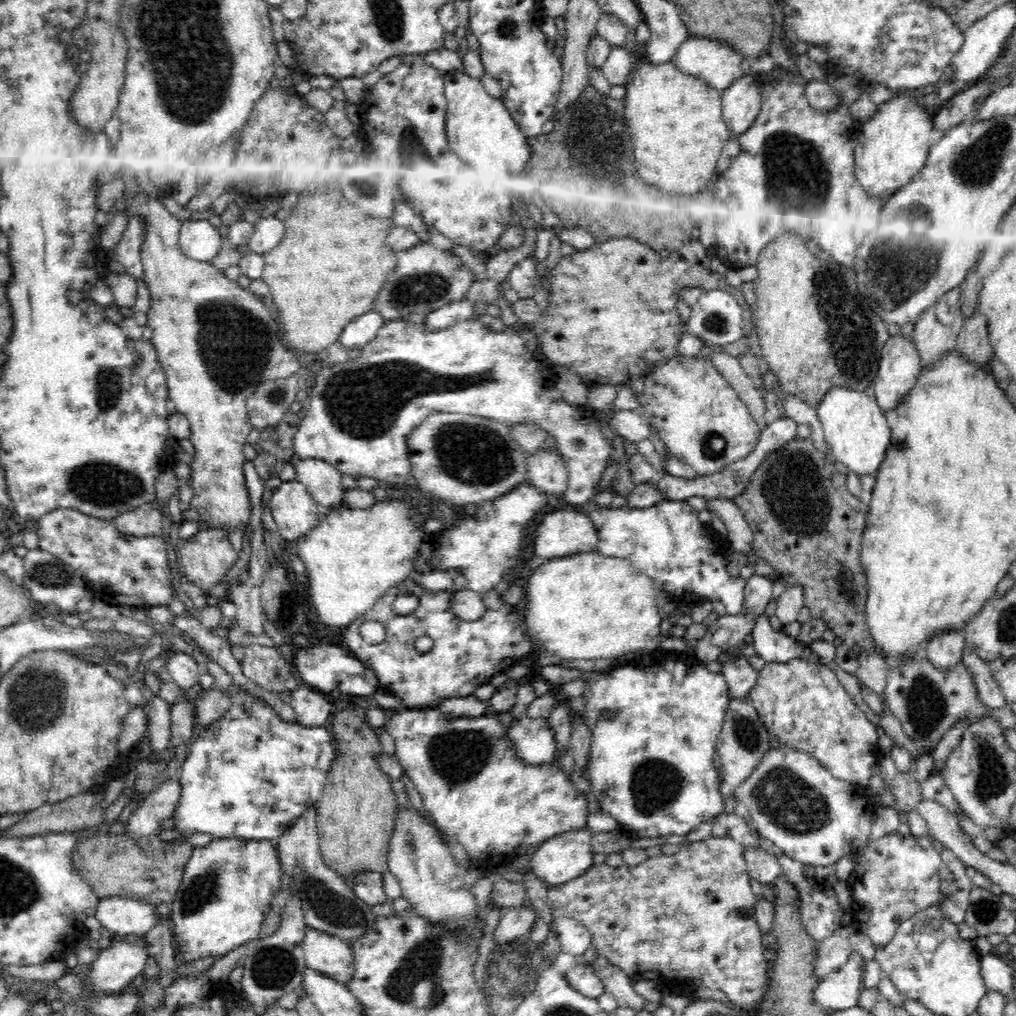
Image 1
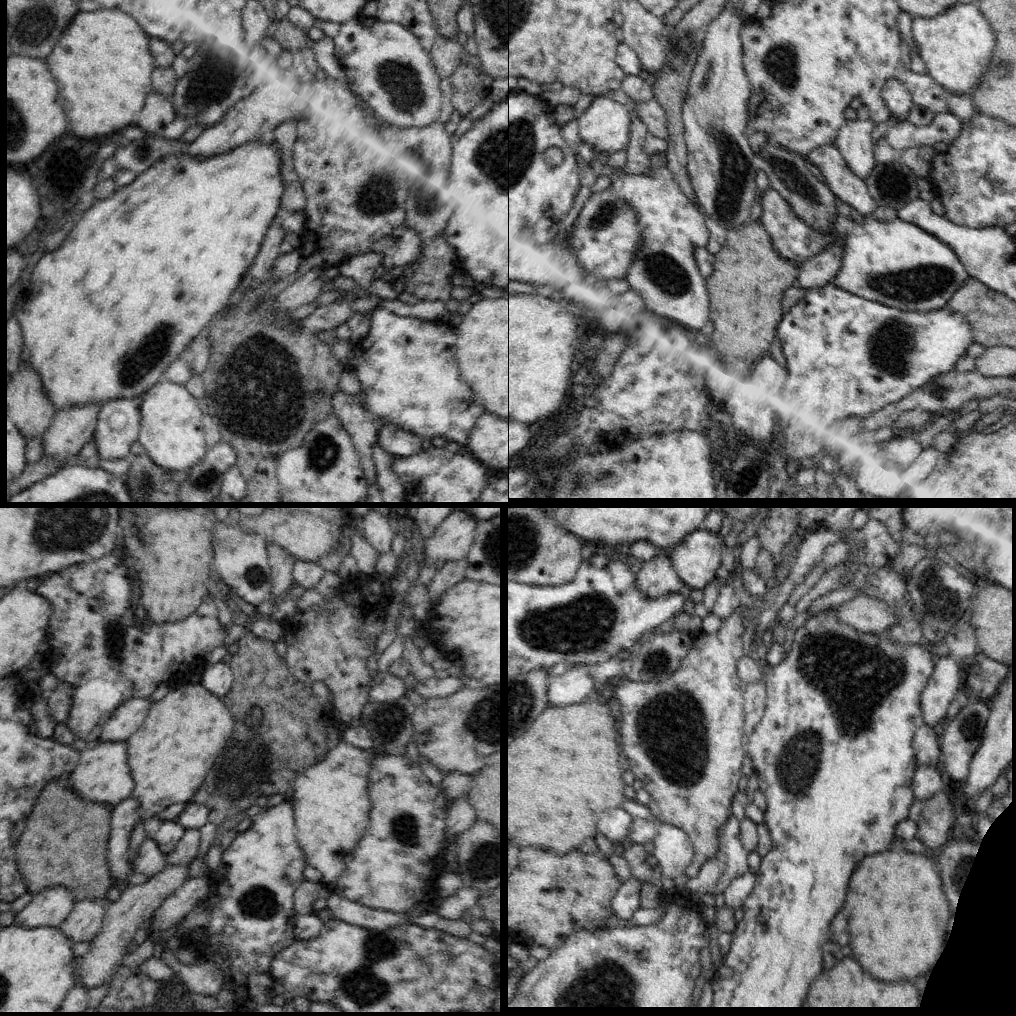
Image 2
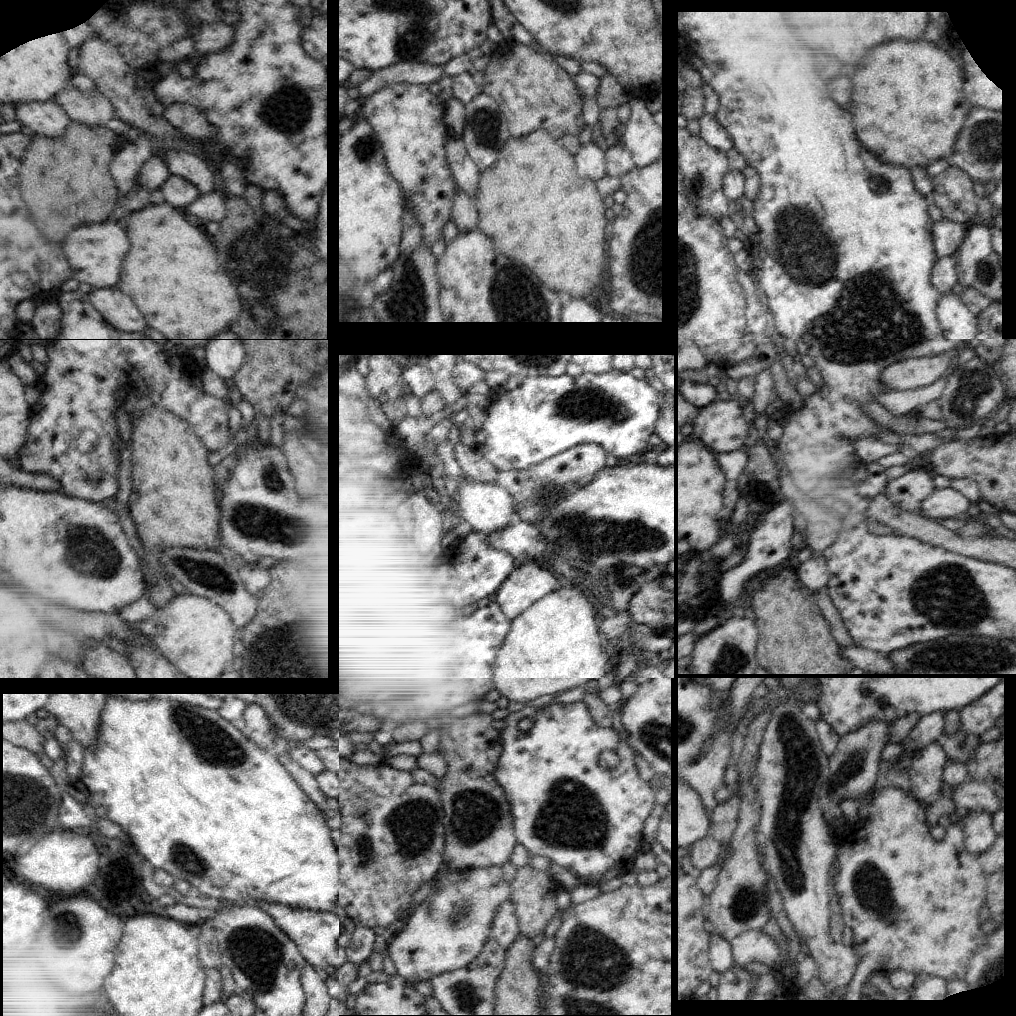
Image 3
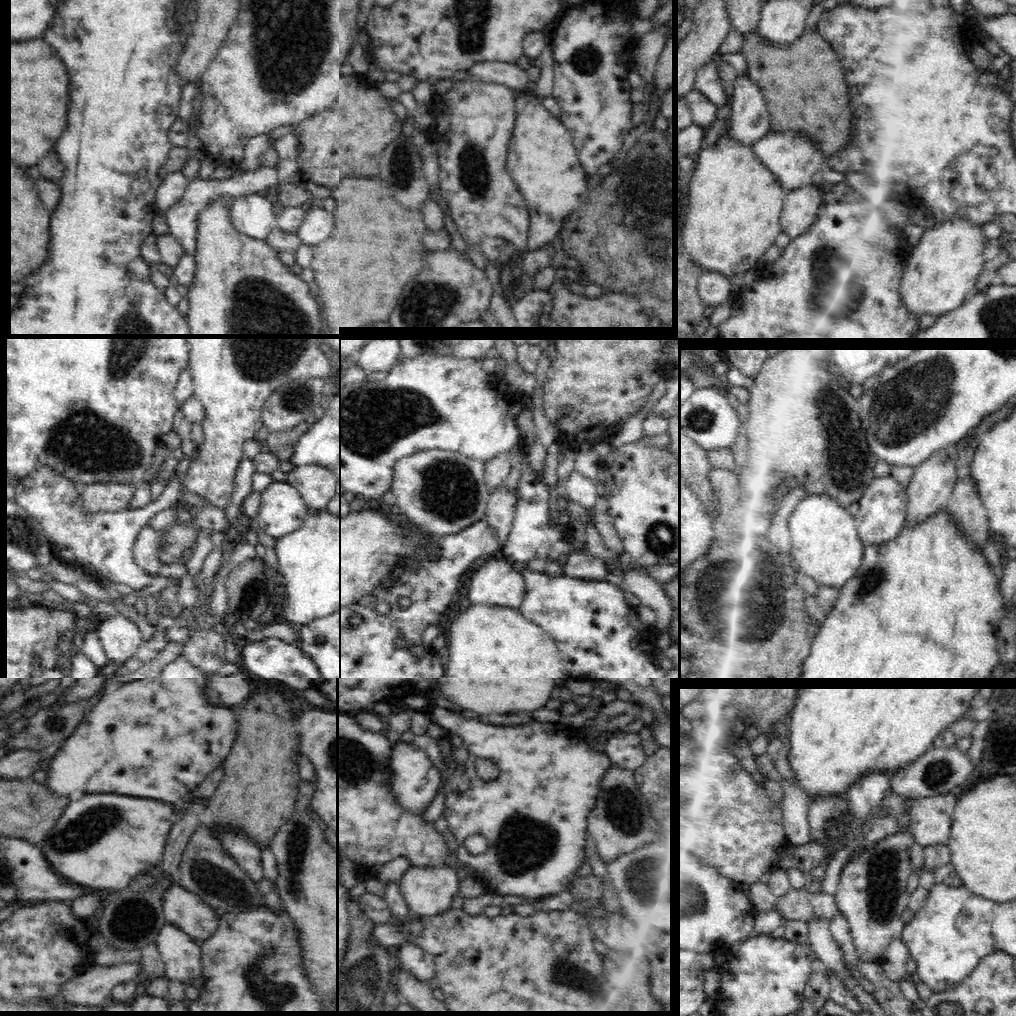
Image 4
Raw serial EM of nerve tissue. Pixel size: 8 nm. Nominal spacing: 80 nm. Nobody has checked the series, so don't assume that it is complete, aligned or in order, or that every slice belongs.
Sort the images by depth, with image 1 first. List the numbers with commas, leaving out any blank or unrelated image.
1, 4, 2, 3

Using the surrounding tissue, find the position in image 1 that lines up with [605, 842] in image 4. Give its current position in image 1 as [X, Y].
[733, 766]

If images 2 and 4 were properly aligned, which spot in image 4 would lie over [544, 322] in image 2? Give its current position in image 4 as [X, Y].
[470, 688]

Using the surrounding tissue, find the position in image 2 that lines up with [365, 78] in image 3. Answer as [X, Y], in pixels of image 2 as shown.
[338, 915]

